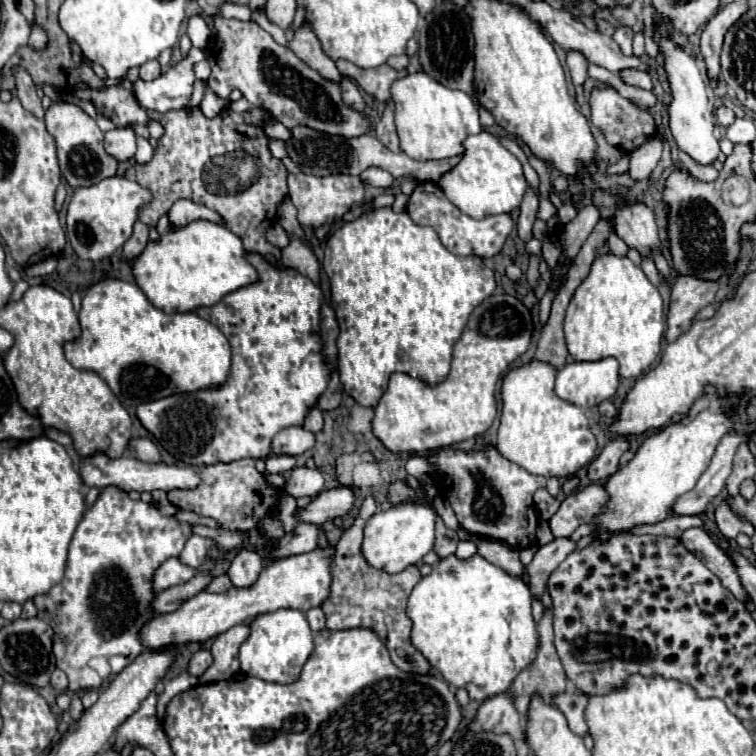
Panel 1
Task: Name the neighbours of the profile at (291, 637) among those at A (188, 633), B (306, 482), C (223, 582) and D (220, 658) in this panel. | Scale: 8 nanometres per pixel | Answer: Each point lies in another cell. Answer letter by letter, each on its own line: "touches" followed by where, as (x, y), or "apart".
A: touches (277, 610)
B: apart
C: apart
D: touches (241, 644)

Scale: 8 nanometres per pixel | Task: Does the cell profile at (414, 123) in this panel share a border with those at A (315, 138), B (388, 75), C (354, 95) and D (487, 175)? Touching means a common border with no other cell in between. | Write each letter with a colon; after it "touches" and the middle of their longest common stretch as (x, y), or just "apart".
A: touches (426, 160)
B: touches (392, 83)
C: apart
D: touches (466, 137)

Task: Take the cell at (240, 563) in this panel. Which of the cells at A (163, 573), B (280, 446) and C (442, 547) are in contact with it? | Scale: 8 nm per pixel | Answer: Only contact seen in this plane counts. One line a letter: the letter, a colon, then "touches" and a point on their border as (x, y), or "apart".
A: apart
B: apart
C: apart

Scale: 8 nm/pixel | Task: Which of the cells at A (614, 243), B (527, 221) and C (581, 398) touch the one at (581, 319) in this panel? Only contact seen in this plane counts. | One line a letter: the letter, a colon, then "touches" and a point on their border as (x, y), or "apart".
A: touches (617, 254)
B: apart
C: touches (598, 360)

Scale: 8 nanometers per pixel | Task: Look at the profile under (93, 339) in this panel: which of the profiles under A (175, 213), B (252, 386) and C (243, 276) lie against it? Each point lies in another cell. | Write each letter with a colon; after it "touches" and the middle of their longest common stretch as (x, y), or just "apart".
A: apart
B: touches (207, 386)
C: touches (157, 306)

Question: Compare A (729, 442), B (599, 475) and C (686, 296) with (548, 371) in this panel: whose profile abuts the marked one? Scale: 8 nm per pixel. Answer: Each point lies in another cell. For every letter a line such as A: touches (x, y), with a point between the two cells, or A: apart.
A: apart
B: touches (591, 461)
C: apart

